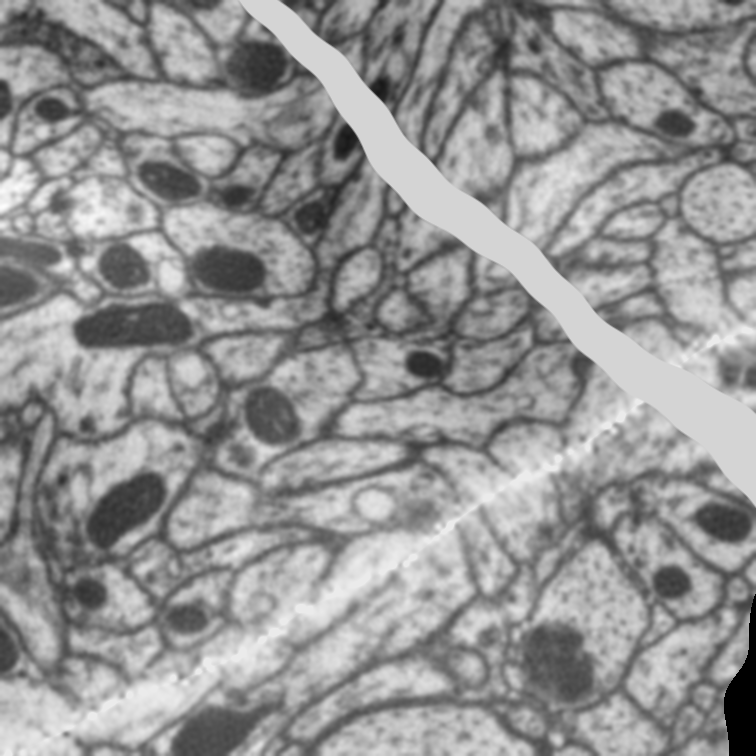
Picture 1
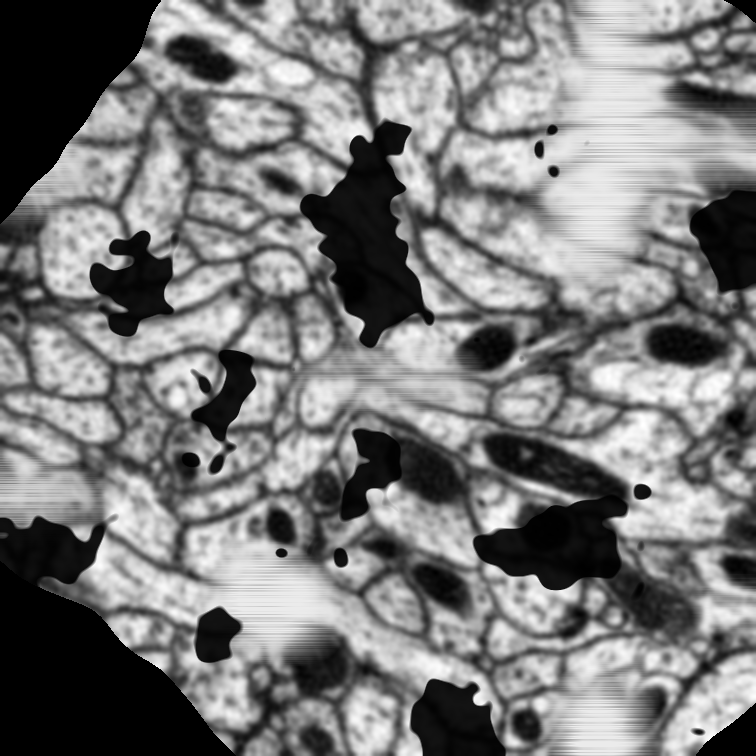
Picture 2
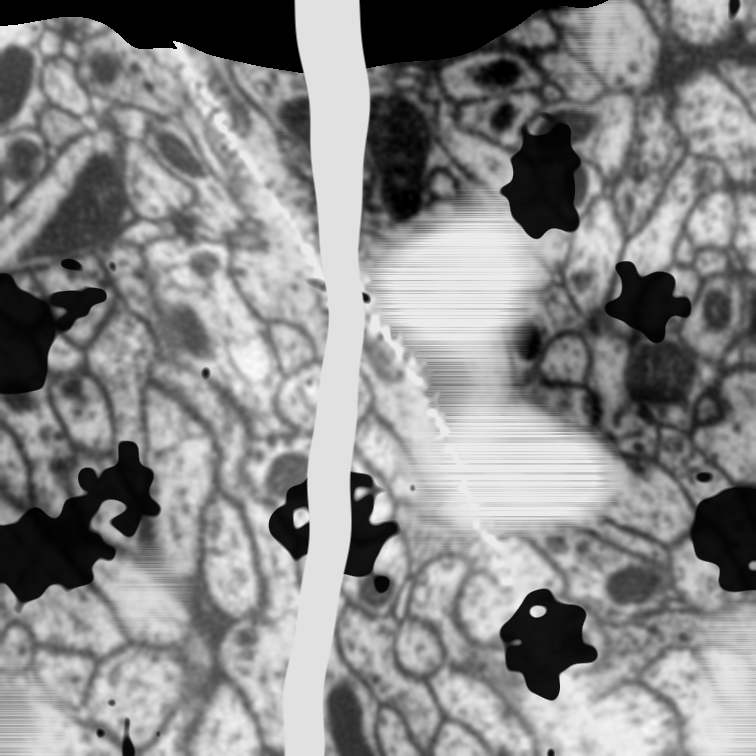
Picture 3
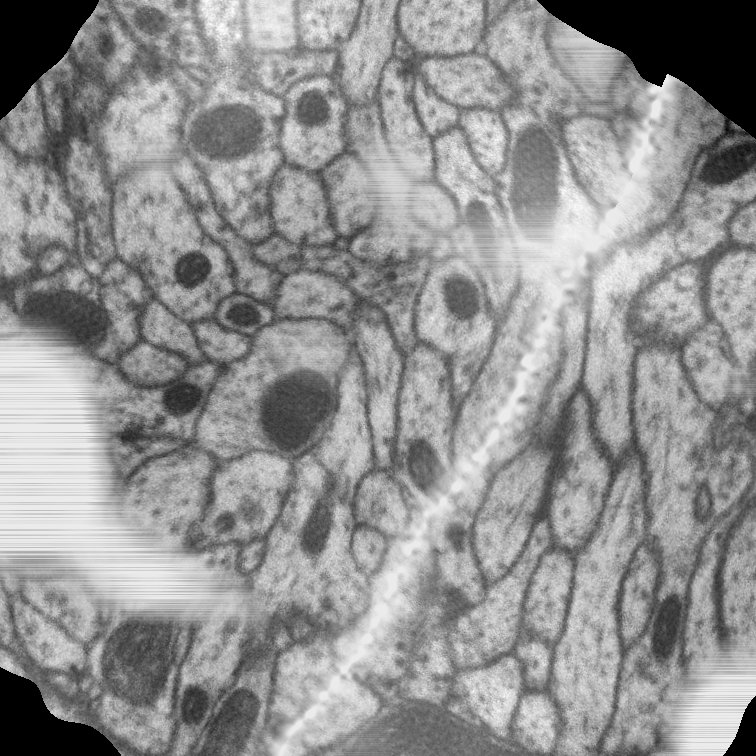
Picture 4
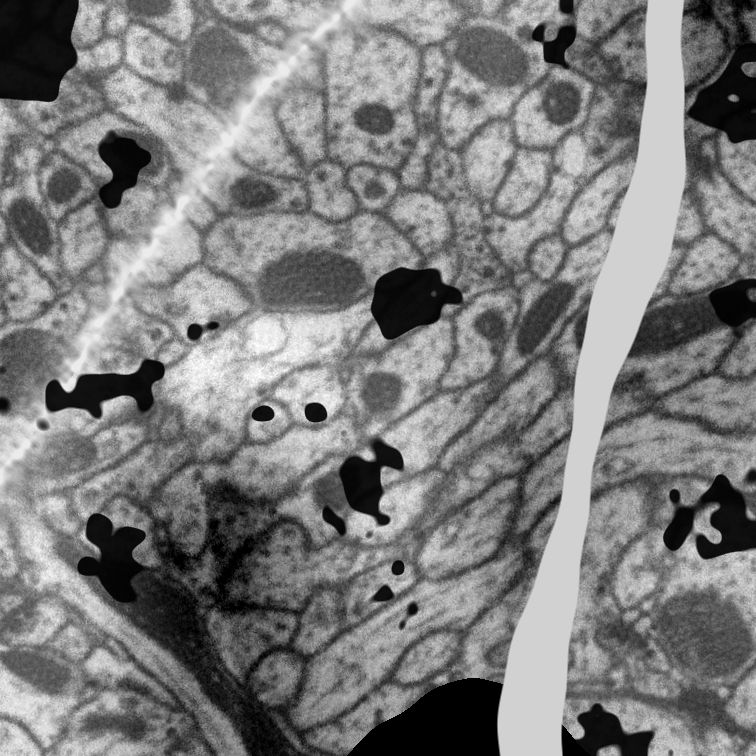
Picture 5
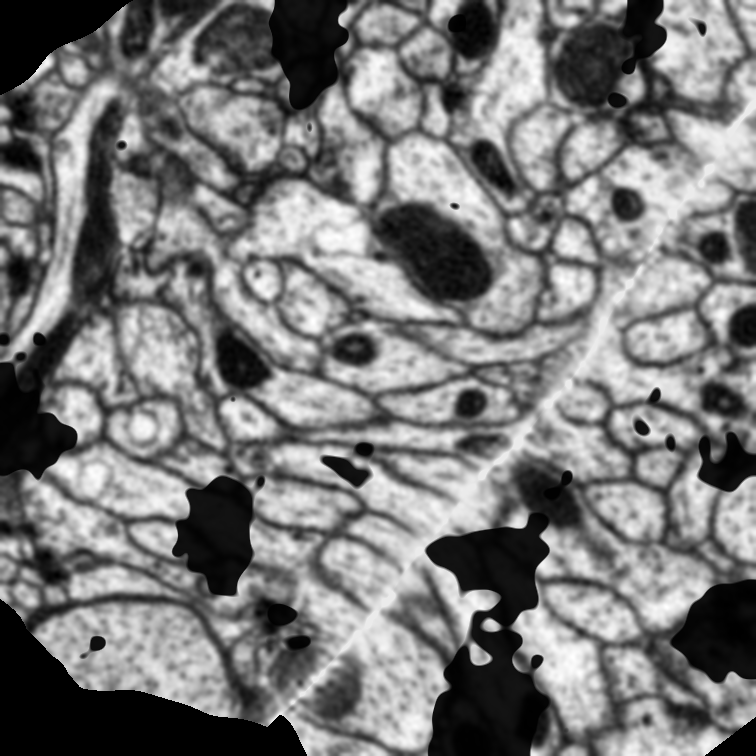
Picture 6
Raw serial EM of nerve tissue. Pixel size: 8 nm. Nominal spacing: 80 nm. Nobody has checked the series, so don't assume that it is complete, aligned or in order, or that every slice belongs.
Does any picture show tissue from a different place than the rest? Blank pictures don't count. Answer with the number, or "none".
none

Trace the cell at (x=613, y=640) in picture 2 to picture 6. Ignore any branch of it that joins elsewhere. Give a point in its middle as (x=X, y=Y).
(x=389, y=26)

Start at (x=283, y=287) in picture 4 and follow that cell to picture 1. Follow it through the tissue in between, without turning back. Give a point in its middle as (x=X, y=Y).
(x=359, y=274)

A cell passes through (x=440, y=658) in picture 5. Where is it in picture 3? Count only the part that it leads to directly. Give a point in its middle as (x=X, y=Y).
(x=1, y=450)

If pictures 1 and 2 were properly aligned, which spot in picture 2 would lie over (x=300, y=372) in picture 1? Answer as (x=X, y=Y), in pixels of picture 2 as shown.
(x=427, y=354)

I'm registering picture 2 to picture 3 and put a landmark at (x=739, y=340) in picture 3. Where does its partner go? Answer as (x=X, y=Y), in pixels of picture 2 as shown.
(x=285, y=741)

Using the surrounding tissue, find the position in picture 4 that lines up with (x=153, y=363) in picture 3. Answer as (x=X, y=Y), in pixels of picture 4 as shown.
(x=472, y=603)

